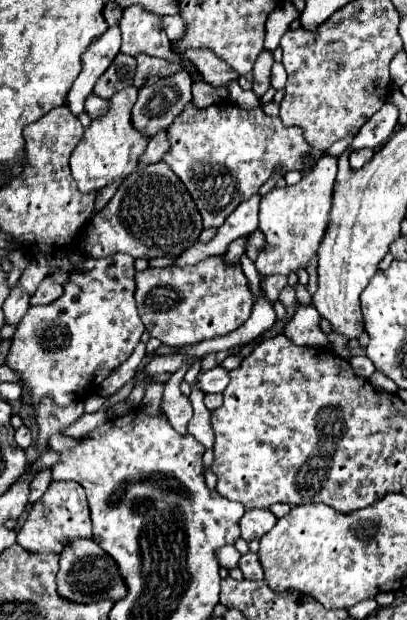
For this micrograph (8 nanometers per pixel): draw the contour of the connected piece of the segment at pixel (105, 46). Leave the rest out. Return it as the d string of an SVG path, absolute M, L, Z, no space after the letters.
M112 26L108 28L100 38L92 42L92 46L84 52L84 66L80 76L74 80L70 92L68 92L68 108L74 116L80 116L84 112L84 100L92 92L96 80L106 72L106 68L112 64L112 60L120 52L120 28Z

